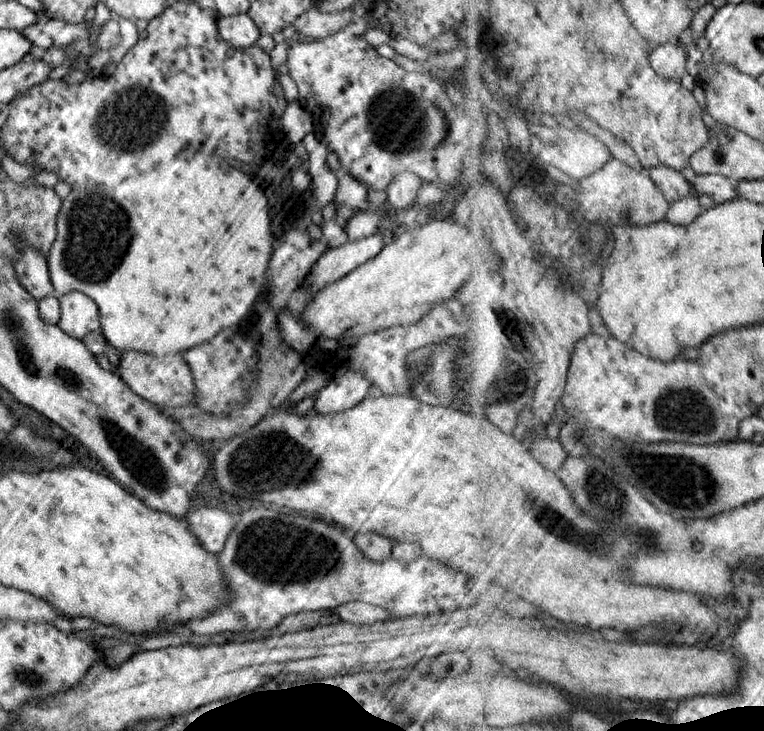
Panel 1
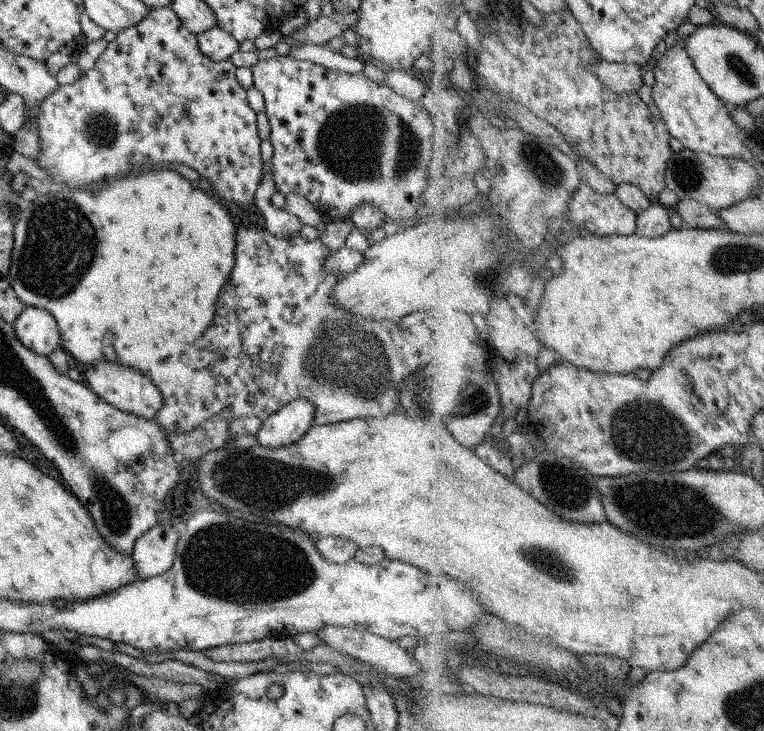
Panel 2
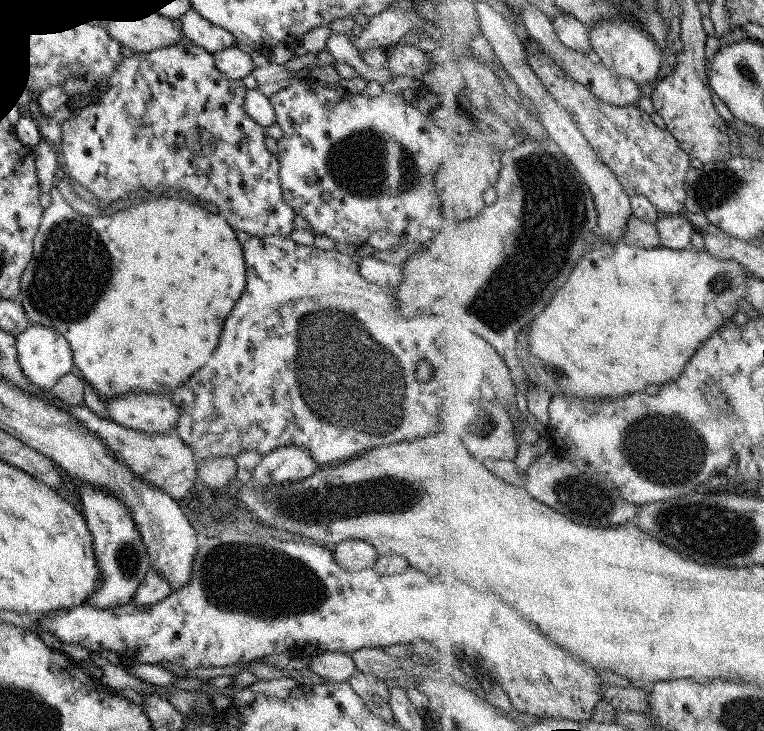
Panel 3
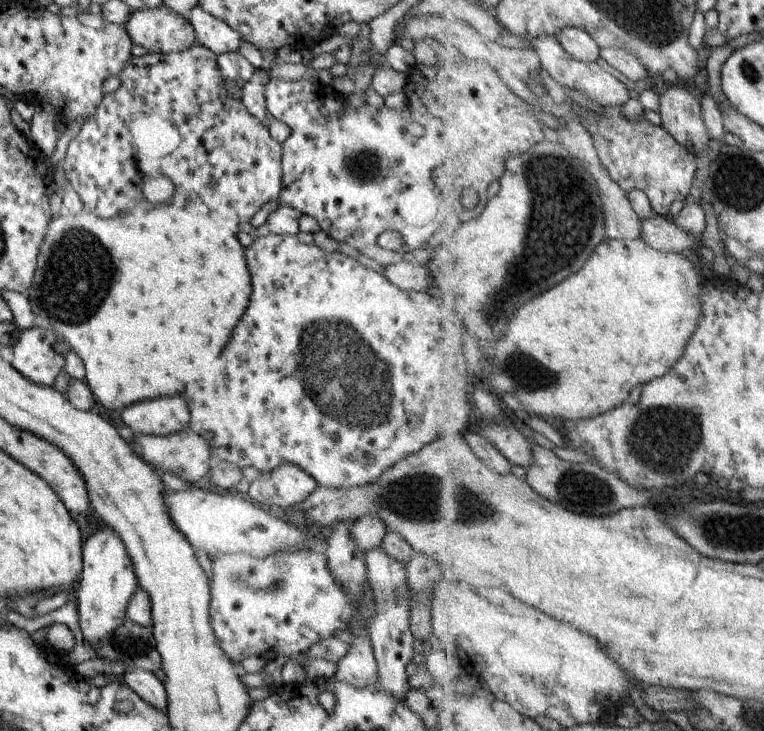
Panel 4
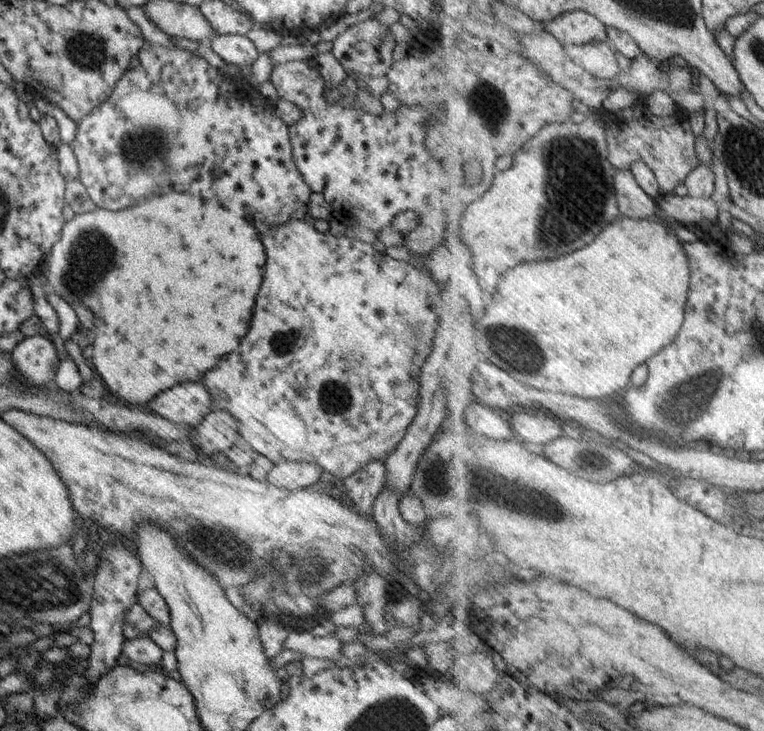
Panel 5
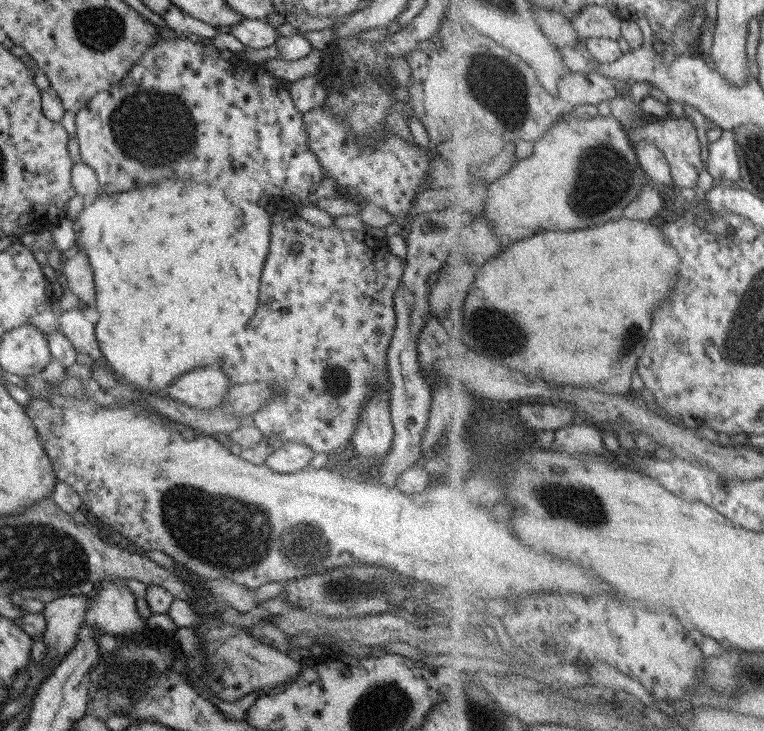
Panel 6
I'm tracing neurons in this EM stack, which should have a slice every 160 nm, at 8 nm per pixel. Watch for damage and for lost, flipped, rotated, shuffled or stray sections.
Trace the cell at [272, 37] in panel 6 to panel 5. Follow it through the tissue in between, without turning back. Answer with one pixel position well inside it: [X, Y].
[236, 49]

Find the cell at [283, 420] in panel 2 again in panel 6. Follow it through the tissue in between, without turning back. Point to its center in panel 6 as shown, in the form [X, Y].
[291, 458]

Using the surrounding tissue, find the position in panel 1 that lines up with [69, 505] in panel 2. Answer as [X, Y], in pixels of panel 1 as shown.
[113, 496]

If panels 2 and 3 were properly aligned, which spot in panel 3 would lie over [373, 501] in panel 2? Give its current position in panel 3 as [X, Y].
[385, 519]

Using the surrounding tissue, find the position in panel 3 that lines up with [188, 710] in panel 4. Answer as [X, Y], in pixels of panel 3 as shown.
[188, 710]

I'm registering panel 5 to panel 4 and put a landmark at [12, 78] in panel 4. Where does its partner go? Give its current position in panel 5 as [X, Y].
[13, 65]

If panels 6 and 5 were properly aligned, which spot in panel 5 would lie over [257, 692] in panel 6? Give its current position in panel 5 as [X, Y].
[265, 710]

